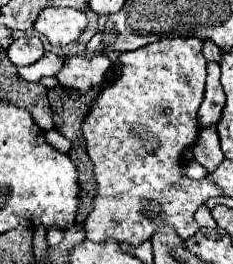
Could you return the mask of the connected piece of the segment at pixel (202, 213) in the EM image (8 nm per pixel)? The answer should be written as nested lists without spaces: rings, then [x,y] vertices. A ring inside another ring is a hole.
[[[199,207],[197,209],[197,213],[195,213],[195,221],[197,221],[197,225],[199,227],[209,227],[209,229],[213,229],[215,227],[215,221],[213,221],[213,217],[211,217],[211,211],[207,209],[207,207]]]

